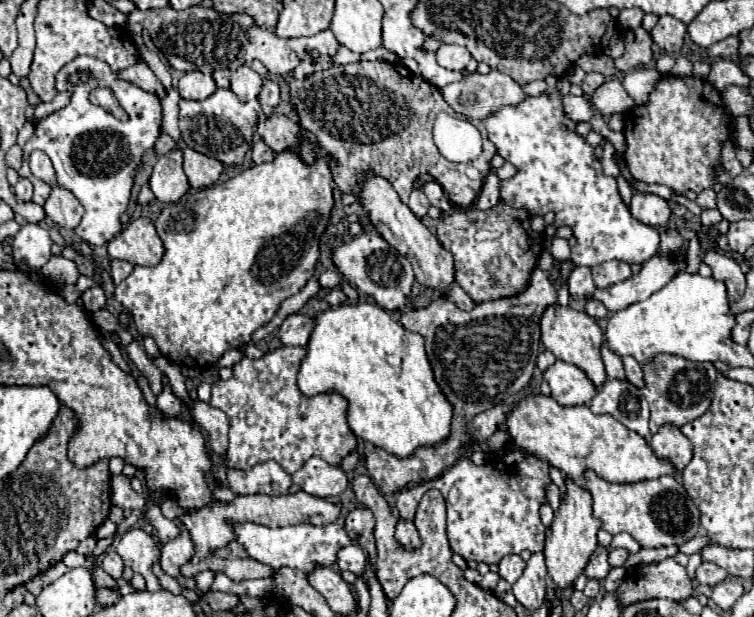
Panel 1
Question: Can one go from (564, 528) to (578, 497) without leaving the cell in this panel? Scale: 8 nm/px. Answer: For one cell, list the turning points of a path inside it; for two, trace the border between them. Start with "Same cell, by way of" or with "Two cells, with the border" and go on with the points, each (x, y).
Same cell, by way of (577, 518)

